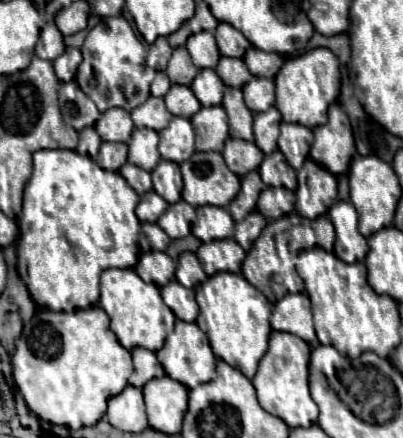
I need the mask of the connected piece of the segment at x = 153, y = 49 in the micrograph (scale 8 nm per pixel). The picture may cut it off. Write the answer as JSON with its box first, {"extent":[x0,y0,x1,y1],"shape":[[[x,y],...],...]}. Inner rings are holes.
{"extent":[146,37,172,71],"shape":[[[162,37],[162,39],[156,39],[156,43],[148,45],[148,59],[146,59],[146,63],[152,69],[156,69],[156,71],[164,71],[166,65],[168,65],[170,55],[172,55],[172,47],[168,45],[166,37]]]}

